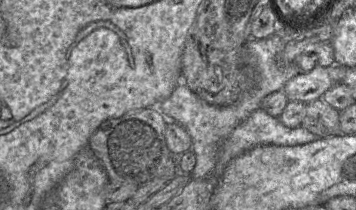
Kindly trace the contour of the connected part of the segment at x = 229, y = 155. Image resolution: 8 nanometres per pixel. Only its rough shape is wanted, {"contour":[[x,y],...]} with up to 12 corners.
{"contour":[[258,109],[220,146],[211,175],[260,145],[296,146],[320,137]]}

